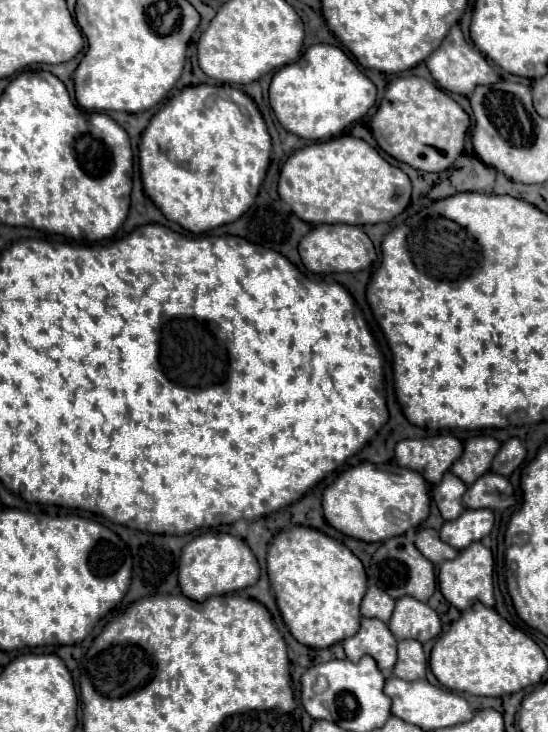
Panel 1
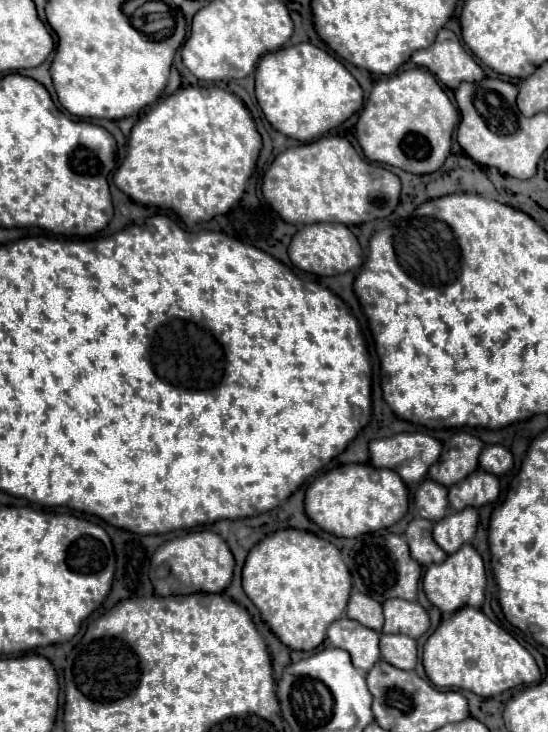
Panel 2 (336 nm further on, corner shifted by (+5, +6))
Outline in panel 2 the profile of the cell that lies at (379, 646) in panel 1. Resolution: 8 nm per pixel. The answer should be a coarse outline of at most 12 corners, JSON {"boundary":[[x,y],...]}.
{"boundary":[[349,617],[327,629],[333,647],[369,671],[381,659],[379,633]]}

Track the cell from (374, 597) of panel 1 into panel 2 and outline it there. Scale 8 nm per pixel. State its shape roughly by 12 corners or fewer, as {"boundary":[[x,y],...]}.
{"boundary":[[353,591],[347,617],[381,631],[381,603]]}

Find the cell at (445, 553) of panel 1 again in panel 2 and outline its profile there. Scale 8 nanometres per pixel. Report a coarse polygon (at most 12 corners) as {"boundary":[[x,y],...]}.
{"boundary":[[431,521],[407,525],[411,557],[421,565],[443,563],[447,553],[431,537]]}

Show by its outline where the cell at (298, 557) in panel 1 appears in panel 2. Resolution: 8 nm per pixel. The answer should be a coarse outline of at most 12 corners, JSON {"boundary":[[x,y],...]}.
{"boundary":[[281,529],[243,589],[281,643],[313,651],[345,615],[331,541]]}

